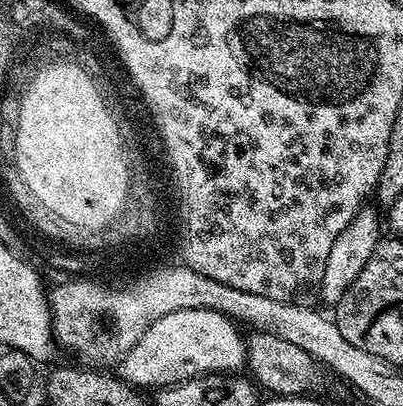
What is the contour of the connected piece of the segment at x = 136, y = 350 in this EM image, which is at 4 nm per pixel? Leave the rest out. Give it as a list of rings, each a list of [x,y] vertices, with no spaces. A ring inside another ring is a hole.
[[[183,309],[159,317],[159,321],[147,328],[141,340],[121,360],[119,375],[138,389],[160,389],[199,375],[237,373],[245,366],[246,336],[238,324],[207,309]]]

